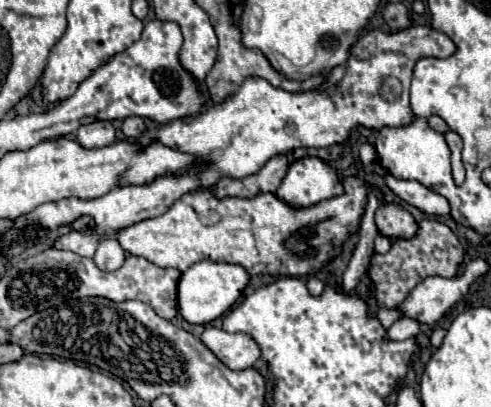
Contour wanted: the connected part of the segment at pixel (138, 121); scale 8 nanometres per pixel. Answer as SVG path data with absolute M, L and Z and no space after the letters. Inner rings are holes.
M126 117L126 119L124 119L122 133L124 133L128 139L138 139L144 129L146 129L146 125L144 125L142 117Z

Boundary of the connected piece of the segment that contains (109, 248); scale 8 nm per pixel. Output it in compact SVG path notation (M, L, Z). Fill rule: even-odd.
M106 237L98 243L98 249L96 249L96 255L94 255L94 261L100 269L104 271L116 271L122 267L126 255L122 251L122 247L118 245L118 241L114 237Z

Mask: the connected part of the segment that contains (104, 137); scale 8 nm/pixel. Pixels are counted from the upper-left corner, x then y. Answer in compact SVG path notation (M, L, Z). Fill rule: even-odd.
M92 121L88 125L82 125L78 129L76 141L80 141L80 145L92 149L92 147L104 147L114 143L114 127L112 121Z

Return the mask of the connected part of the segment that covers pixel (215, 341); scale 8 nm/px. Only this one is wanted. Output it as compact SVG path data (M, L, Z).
M208 325L202 341L230 369L248 369L262 357L258 343L248 333L226 333Z

